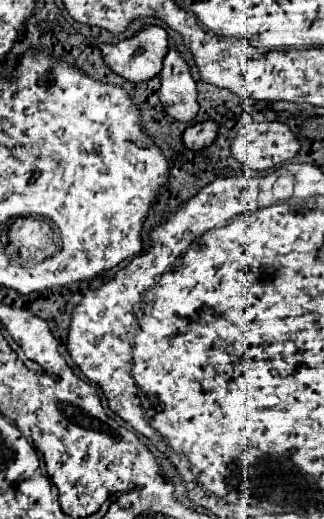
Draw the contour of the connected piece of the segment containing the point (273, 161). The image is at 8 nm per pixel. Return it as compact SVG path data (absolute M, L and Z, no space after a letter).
M281 121L249 123L235 137L231 151L246 168L267 171L293 159L299 151L299 141L289 125Z

